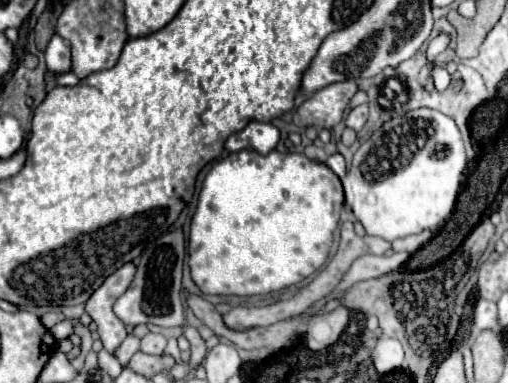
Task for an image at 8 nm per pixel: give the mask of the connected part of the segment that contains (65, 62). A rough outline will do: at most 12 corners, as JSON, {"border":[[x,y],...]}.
{"border":[[53,35],[47,49],[47,89],[53,73],[71,71],[67,41]]}

